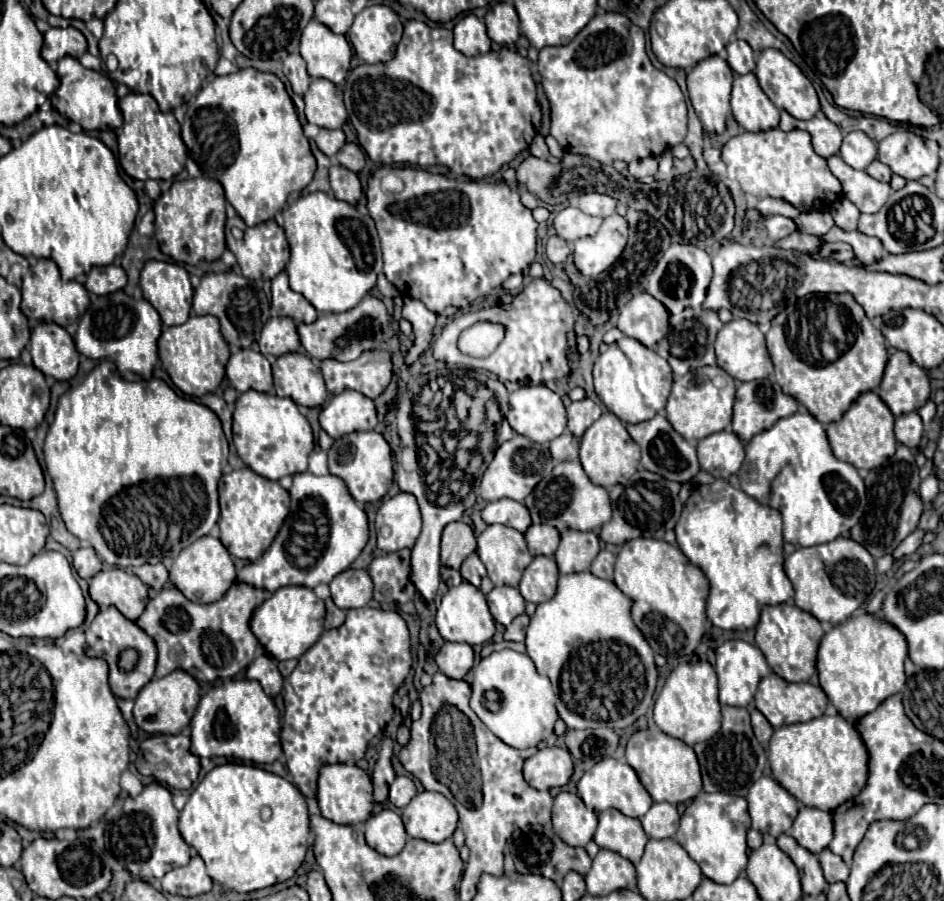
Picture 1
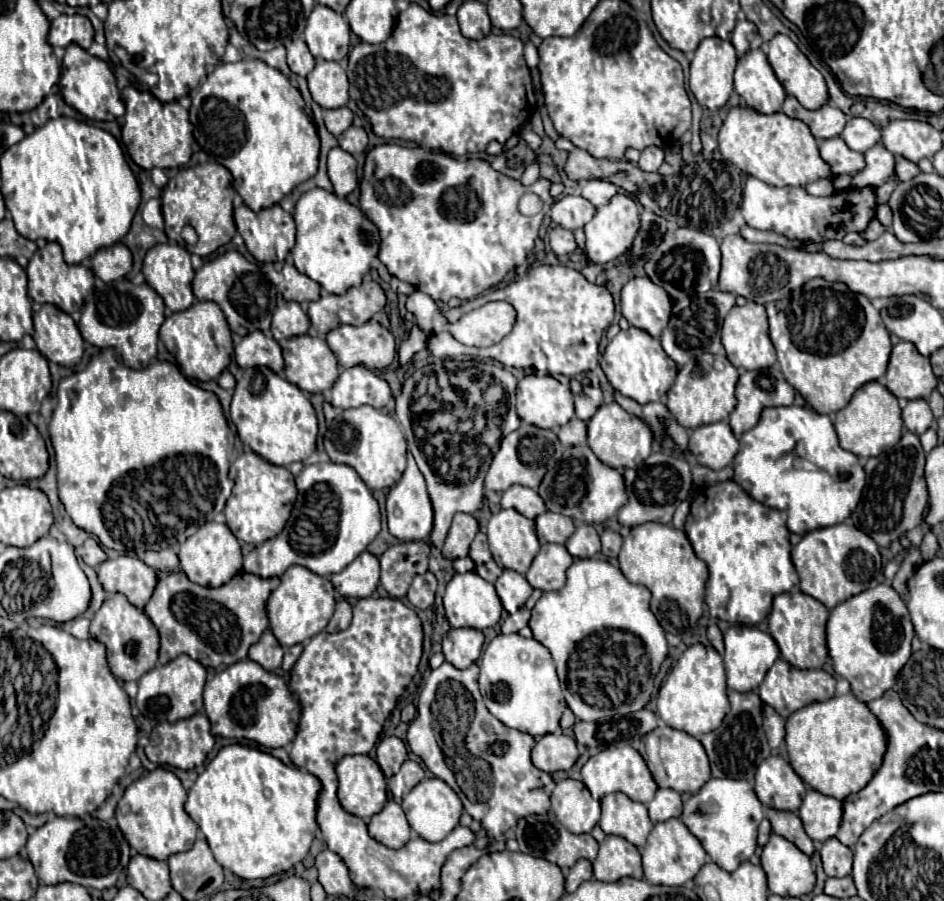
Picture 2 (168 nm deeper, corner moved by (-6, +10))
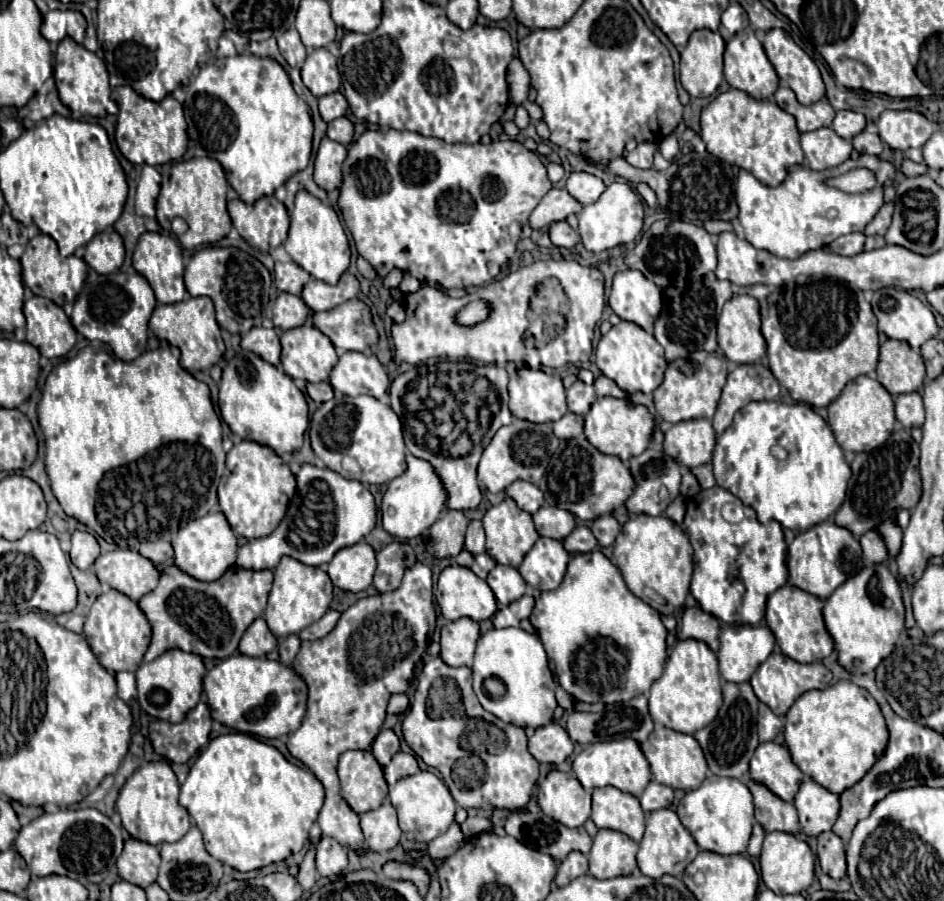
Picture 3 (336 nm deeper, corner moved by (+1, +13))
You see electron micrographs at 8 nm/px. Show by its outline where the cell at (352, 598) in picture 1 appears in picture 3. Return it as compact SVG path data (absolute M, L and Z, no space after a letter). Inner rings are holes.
M359 541L355 545L343 547L335 553L327 565L327 573L333 585L345 591L363 591L371 585L375 573L375 551L369 543Z

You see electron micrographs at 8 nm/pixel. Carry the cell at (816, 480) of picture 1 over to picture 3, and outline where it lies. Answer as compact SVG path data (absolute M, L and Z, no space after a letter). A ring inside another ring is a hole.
M751 401L735 413L733 423L717 437L711 463L719 487L747 501L755 511L761 511L761 519L765 511L783 527L799 533L827 521L839 509L851 477L843 449L835 443L829 425L811 407L801 403L787 405L781 401ZM779 441L787 451L791 451L785 461L771 455L771 448Z

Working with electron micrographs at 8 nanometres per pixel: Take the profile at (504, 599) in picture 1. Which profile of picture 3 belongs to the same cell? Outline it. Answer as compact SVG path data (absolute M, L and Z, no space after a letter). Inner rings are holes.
M497 565L489 573L487 583L493 589L493 593L501 605L509 605L509 603L517 601L519 597L525 595L525 589L527 589L527 583L519 575L519 571L515 567L507 567L507 565Z

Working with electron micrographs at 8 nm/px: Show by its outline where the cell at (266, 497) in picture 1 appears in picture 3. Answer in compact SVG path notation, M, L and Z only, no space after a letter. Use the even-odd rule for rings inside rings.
M243 439L227 453L227 469L231 475L218 486L217 493L221 511L231 529L247 539L273 533L297 489L295 475L291 473L289 465L271 447Z

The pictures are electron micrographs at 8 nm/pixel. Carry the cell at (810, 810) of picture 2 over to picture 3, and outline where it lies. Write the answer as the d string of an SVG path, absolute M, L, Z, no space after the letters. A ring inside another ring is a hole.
M805 777L799 793L795 795L795 807L799 811L799 823L805 835L817 837L823 831L831 831L839 815L839 795L827 791L811 777Z

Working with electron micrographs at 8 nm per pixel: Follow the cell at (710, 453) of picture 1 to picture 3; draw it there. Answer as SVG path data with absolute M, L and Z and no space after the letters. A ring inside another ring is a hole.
M709 419L681 421L663 433L663 451L679 465L691 469L711 461L715 437Z

